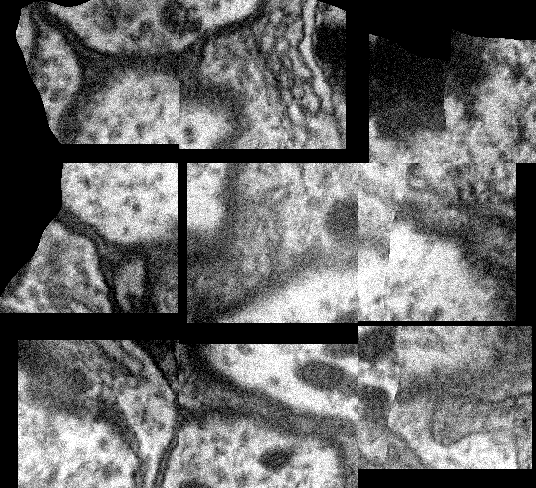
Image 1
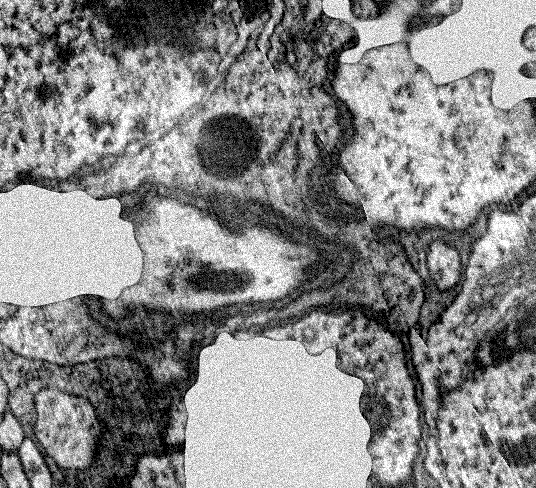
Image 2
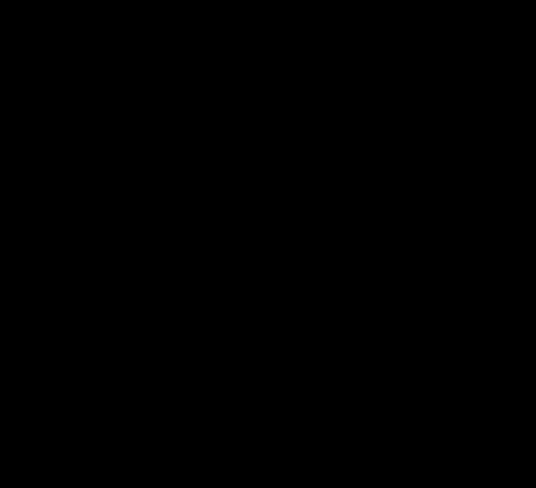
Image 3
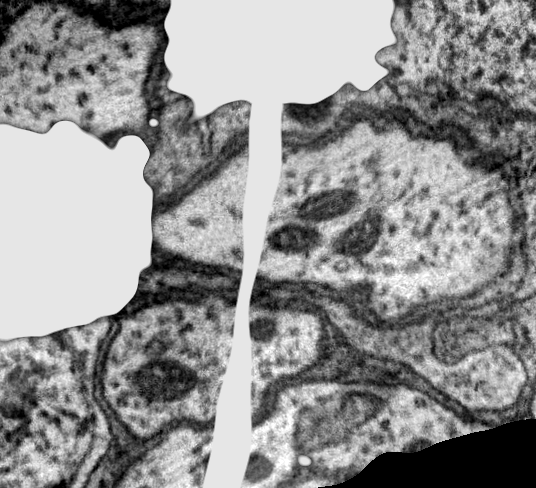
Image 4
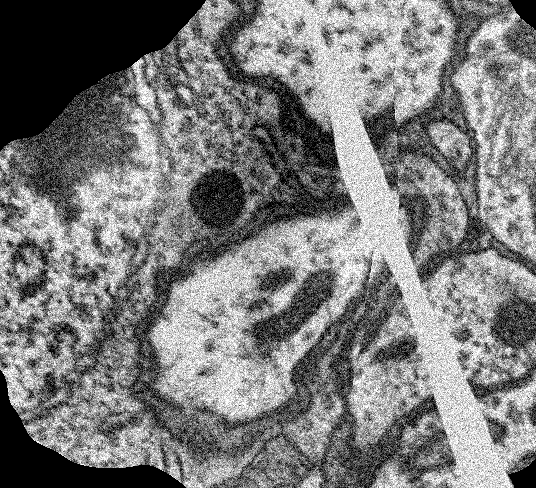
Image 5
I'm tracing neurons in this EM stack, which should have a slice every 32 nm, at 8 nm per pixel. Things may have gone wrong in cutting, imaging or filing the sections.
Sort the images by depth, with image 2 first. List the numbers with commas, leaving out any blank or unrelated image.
2, 5, 1, 4

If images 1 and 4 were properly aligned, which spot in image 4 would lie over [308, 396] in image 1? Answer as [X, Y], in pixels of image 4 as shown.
[284, 262]

